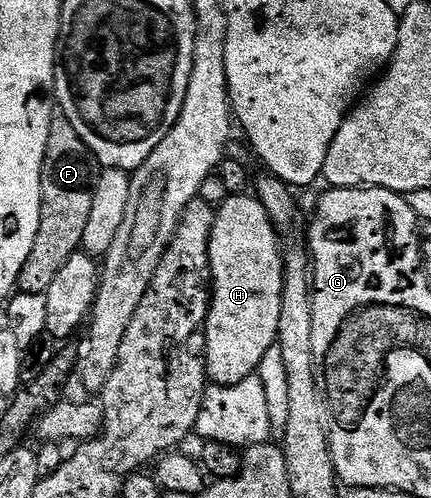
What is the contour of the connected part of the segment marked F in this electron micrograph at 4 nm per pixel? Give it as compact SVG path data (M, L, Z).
M54 114L51 121L51 133L47 133L47 153L43 157L43 173L41 174L41 216L39 217L39 233L35 233L35 245L31 245L31 254L27 257L27 262L23 264L23 269L19 269L19 277L17 278L16 290L20 293L39 293L44 295L47 289L51 289L51 281L55 281L55 276L59 274L59 269L63 269L63 265L67 265L67 261L71 261L71 257L78 254L82 250L81 242L83 241L83 232L87 229L87 216L91 213L91 201L95 201L95 189L97 188L97 176L99 174L99 164L96 157L91 153L91 149L87 149L87 145L83 141L83 137L79 137L79 133L75 133L75 125L71 125L71 121L67 121L67 117L63 114Z

